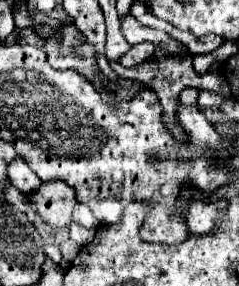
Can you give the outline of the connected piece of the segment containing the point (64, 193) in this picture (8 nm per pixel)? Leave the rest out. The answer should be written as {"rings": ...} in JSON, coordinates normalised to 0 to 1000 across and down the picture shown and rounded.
{"rings":[[[184,633],[151,668],[109,675],[109,710],[151,724],[151,745],[218,794],[251,801],[293,787],[301,731],[326,710],[318,675],[268,633]]]}

